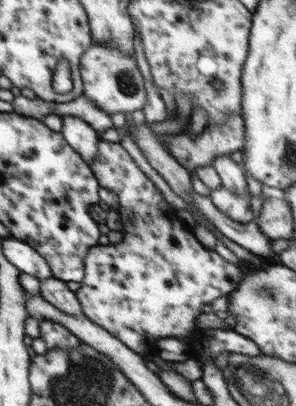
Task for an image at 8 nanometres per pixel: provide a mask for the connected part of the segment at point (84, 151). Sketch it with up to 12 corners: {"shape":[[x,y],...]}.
{"shape":[[77,116],[63,117],[65,141],[91,163],[99,132]]}

